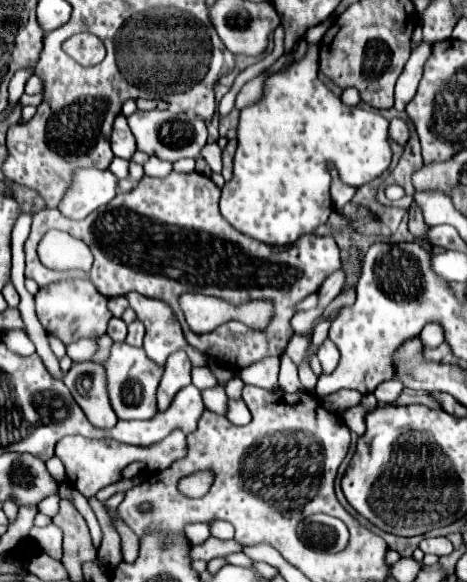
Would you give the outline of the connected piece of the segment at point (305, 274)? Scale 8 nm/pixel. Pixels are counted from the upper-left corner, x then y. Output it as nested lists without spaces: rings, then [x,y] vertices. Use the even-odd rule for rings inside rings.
[[[172,171],[162,179],[144,175],[132,191],[118,193],[108,205],[98,207],[82,221],[72,221],[58,209],[42,209],[34,215],[30,237],[24,243],[26,277],[34,279],[40,287],[48,285],[50,281],[66,279],[66,275],[90,277],[94,285],[98,285],[98,291],[106,293],[108,297],[136,291],[146,297],[162,299],[174,309],[188,343],[200,349],[206,357],[224,361],[232,369],[248,367],[264,357],[280,357],[292,337],[290,319],[296,305],[310,293],[318,291],[322,281],[330,277],[338,265],[342,265],[340,249],[332,237],[316,233],[302,235],[294,245],[284,247],[256,241],[236,231],[220,217],[218,199],[220,187],[212,179],[196,171]],[[50,229],[68,231],[90,247],[94,263],[88,273],[52,271],[40,263],[36,245]],[[188,291],[216,295],[236,305],[250,299],[272,299],[276,305],[276,315],[264,331],[254,331],[240,321],[226,321],[214,331],[198,335],[188,327],[178,303],[180,295]]]

